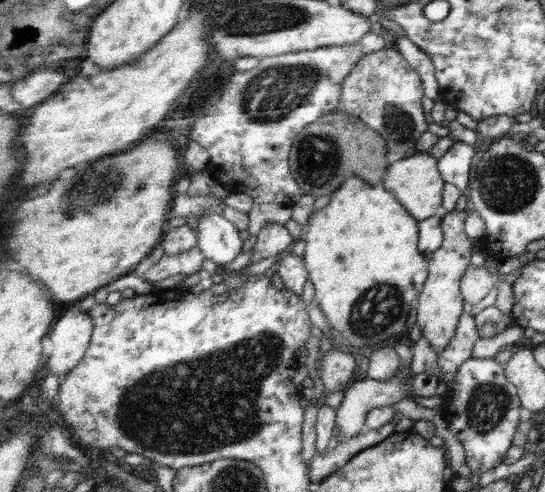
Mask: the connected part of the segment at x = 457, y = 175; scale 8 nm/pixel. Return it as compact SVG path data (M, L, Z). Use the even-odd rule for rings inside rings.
M458 141L439 159L439 168L447 183L456 184L464 192L470 187L476 153L474 145Z

